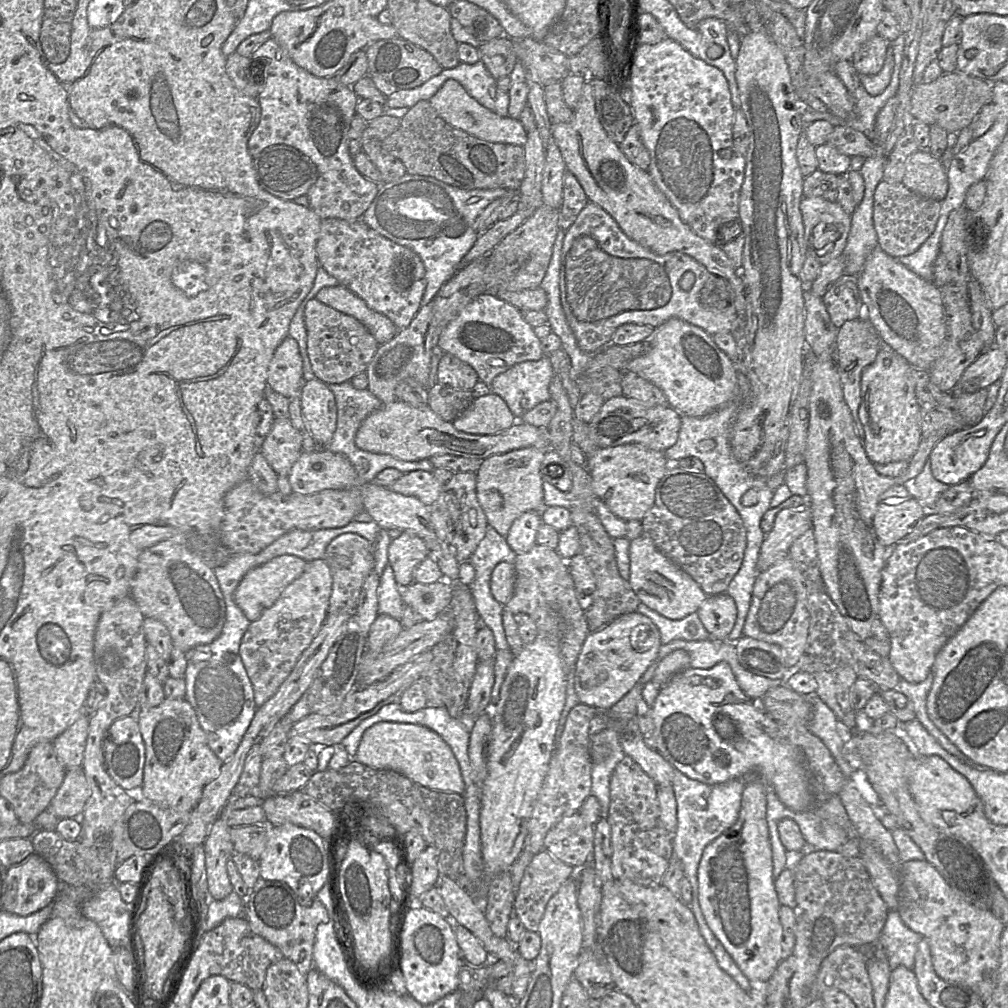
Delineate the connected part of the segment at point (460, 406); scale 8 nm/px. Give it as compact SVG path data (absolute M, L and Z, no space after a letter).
M441 383L428 389L428 406L445 421L455 420L474 399L471 390L455 389Z

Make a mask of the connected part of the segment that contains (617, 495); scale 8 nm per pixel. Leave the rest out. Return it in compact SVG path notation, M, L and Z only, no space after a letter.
M630 443L613 447L599 447L584 465L590 473L594 495L600 498L619 518L641 521L653 506L658 482L670 463L664 451Z

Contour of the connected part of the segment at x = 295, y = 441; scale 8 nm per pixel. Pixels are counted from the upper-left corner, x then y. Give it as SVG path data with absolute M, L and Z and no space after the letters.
M275 418L267 436L260 441L260 452L278 476L287 476L302 453L300 433L289 418Z

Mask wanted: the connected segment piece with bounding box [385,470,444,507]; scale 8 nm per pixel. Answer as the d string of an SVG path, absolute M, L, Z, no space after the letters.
M416 470L404 473L393 484L385 487L404 496L414 496L430 507L438 499L443 486L432 471Z

